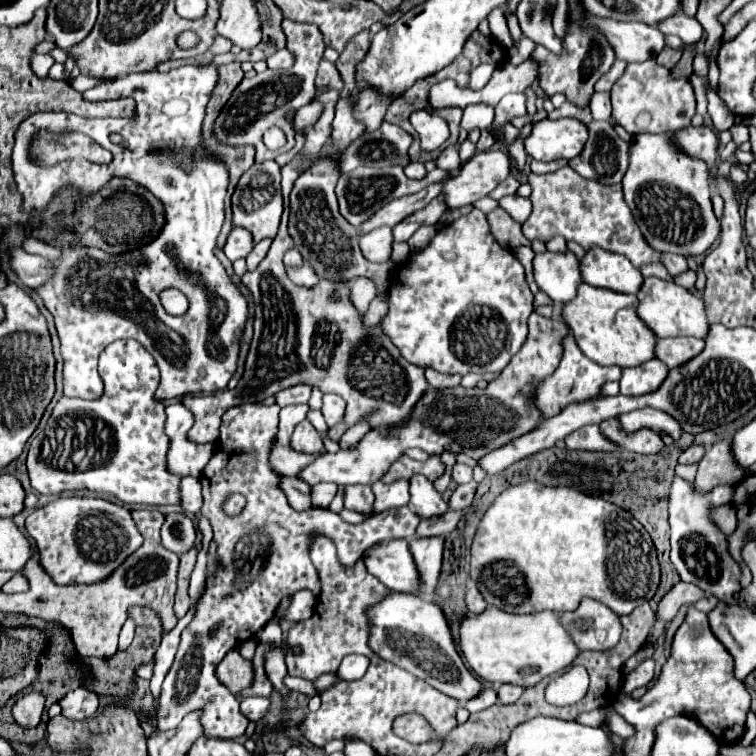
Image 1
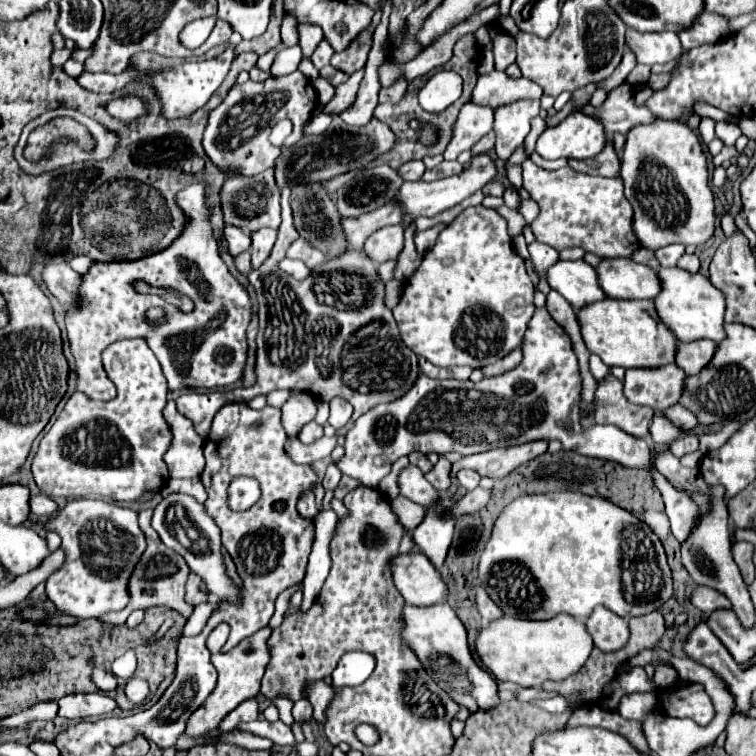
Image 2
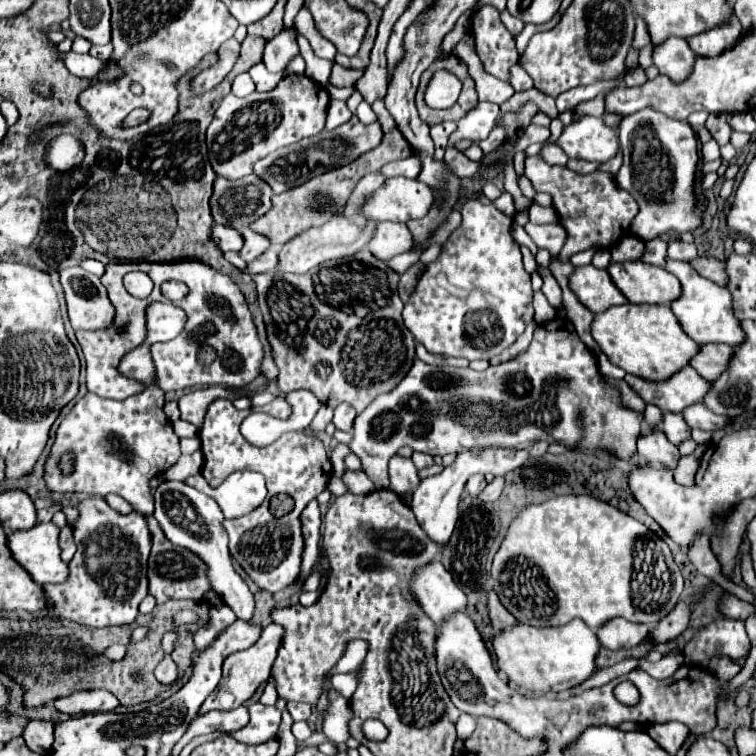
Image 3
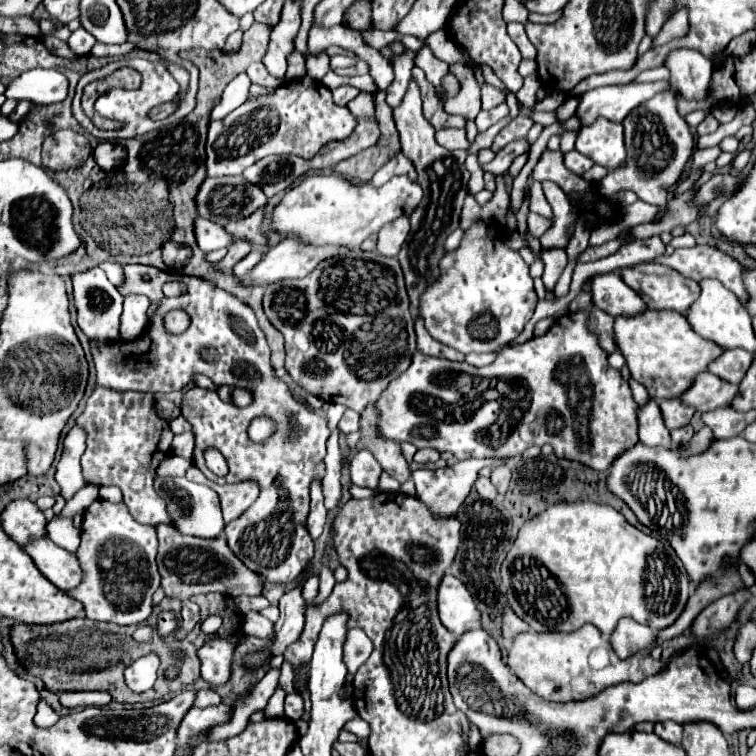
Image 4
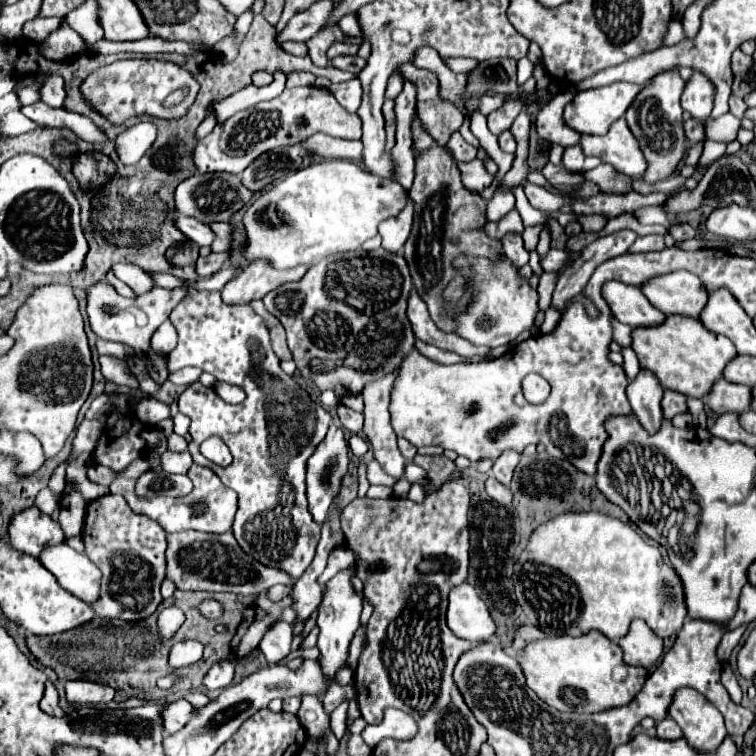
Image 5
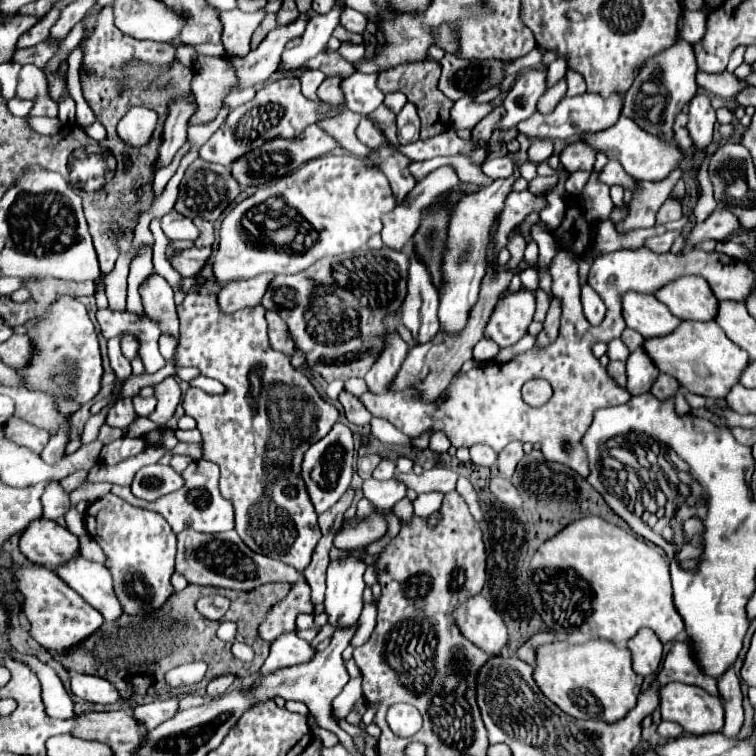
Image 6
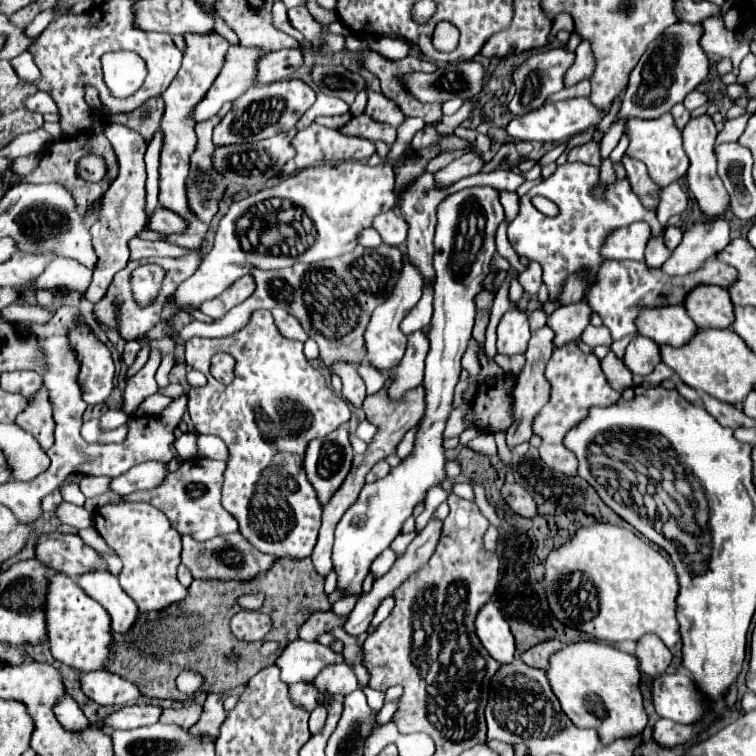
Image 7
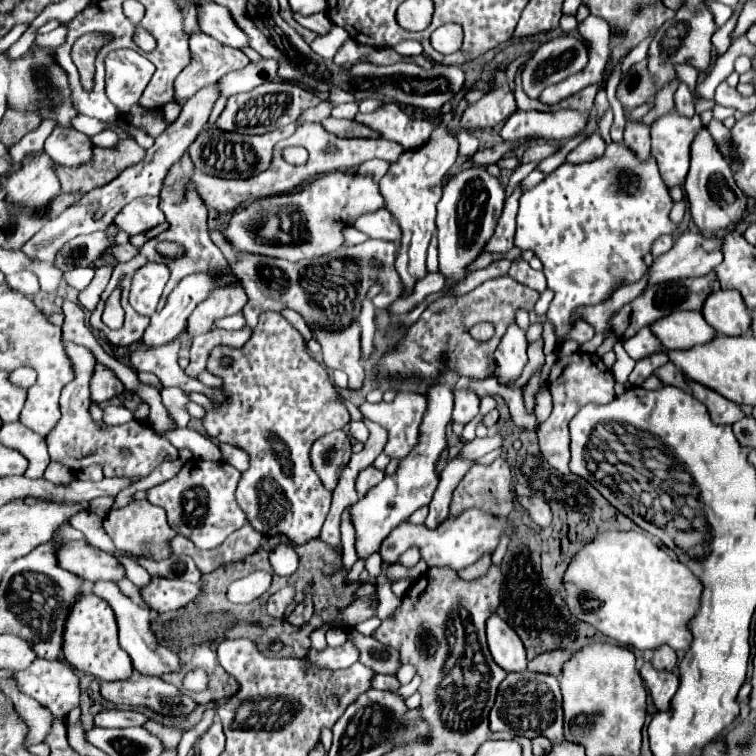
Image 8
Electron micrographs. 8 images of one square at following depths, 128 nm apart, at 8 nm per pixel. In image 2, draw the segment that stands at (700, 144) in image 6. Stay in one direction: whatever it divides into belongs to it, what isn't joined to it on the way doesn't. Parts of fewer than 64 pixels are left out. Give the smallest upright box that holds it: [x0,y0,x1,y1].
[626,28,684,64]

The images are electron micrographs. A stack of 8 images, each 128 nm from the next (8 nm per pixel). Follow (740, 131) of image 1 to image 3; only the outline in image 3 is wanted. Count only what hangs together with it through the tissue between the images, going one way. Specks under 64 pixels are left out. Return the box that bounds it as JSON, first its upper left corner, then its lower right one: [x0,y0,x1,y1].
[706,114,732,146]

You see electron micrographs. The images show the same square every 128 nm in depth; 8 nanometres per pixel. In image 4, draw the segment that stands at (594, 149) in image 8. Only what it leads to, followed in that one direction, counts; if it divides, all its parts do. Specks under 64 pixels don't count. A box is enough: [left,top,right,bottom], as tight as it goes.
[564,150,594,174]

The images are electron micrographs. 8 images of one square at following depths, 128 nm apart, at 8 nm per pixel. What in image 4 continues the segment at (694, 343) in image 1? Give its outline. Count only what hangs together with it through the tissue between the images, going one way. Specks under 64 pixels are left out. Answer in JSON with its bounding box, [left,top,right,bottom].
[708,348,754,384]

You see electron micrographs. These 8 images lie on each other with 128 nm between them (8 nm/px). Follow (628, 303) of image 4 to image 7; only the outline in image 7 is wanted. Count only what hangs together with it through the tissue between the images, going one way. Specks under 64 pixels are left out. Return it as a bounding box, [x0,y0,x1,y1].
[636,306,700,348]

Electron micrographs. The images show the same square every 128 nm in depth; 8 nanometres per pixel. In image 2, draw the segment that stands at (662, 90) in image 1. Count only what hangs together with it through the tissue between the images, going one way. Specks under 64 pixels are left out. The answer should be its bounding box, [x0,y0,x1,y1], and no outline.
[574,84,654,134]

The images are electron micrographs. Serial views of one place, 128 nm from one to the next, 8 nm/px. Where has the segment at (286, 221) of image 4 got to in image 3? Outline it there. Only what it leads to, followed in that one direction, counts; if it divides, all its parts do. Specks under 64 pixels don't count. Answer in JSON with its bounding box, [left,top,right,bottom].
[360,176,432,222]

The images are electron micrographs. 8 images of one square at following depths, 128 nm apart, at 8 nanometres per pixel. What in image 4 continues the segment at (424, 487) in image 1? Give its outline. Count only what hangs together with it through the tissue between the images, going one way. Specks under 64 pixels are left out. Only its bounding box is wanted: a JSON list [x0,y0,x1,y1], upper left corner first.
[360,402,410,484]

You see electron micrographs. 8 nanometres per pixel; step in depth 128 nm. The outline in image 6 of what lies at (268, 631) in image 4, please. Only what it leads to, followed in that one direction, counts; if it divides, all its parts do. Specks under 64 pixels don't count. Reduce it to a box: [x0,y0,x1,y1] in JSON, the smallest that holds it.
[260,632,316,678]

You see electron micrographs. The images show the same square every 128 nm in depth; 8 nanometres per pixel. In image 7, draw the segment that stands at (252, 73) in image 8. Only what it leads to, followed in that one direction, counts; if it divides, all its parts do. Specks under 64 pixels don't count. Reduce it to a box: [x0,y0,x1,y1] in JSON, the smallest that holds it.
[256,48,302,84]

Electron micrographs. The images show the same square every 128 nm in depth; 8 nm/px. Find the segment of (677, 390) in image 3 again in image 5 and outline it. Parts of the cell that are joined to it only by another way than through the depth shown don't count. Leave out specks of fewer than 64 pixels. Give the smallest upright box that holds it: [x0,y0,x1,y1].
[706,380,752,414]

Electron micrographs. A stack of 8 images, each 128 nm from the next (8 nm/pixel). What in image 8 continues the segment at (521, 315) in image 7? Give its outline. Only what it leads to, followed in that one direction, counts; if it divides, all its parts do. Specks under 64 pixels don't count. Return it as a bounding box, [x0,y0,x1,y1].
[494,324,528,388]

